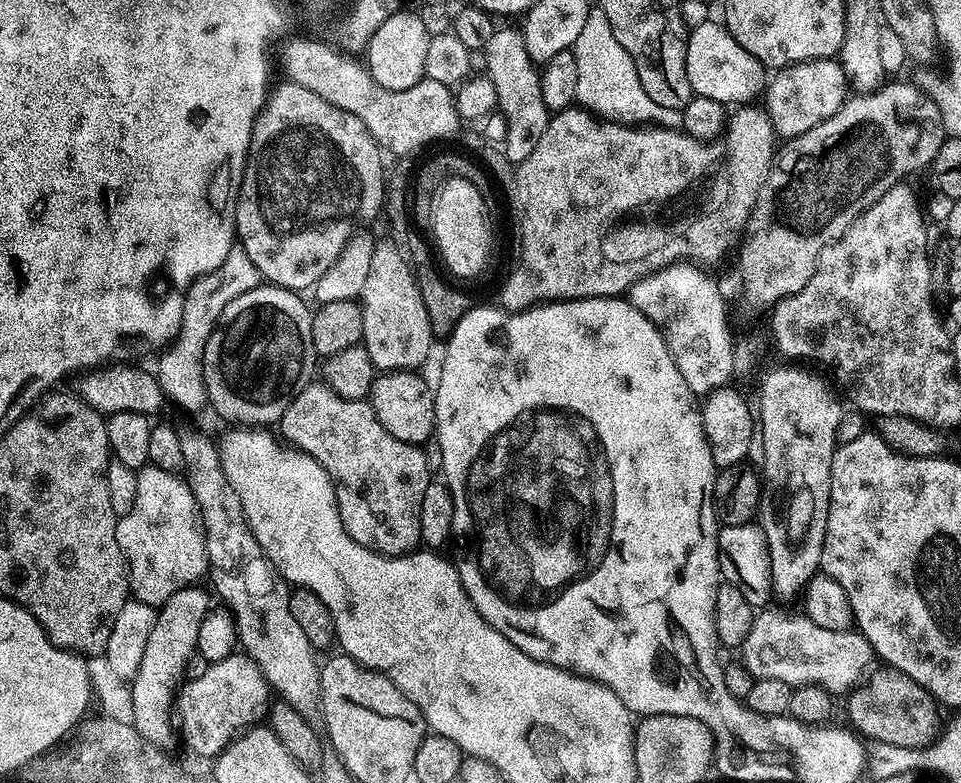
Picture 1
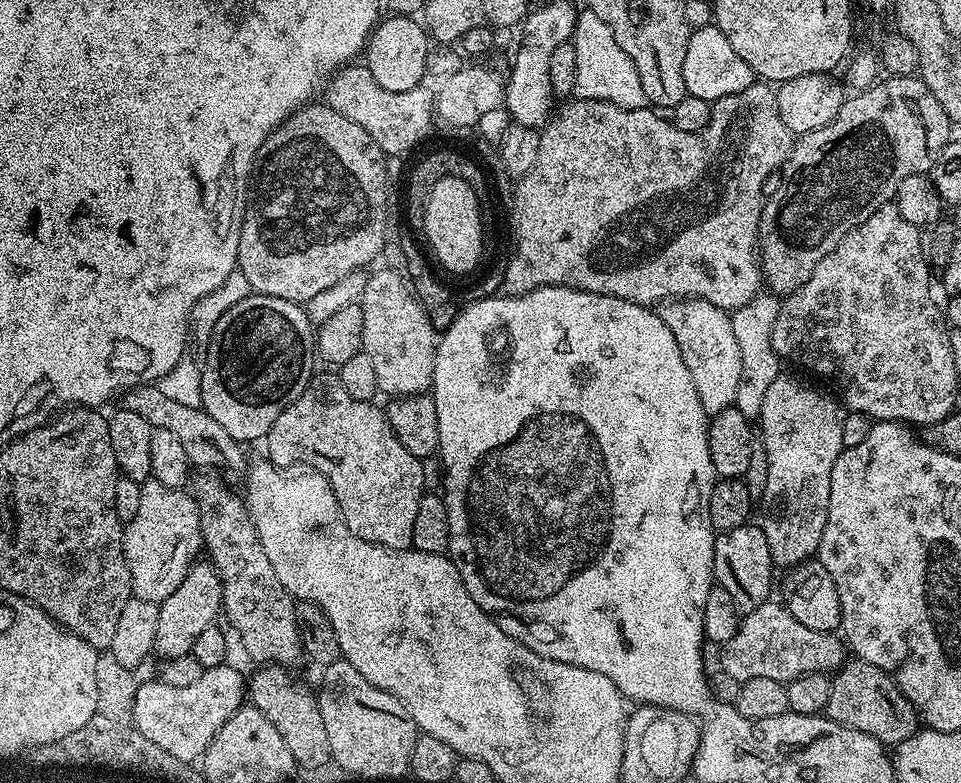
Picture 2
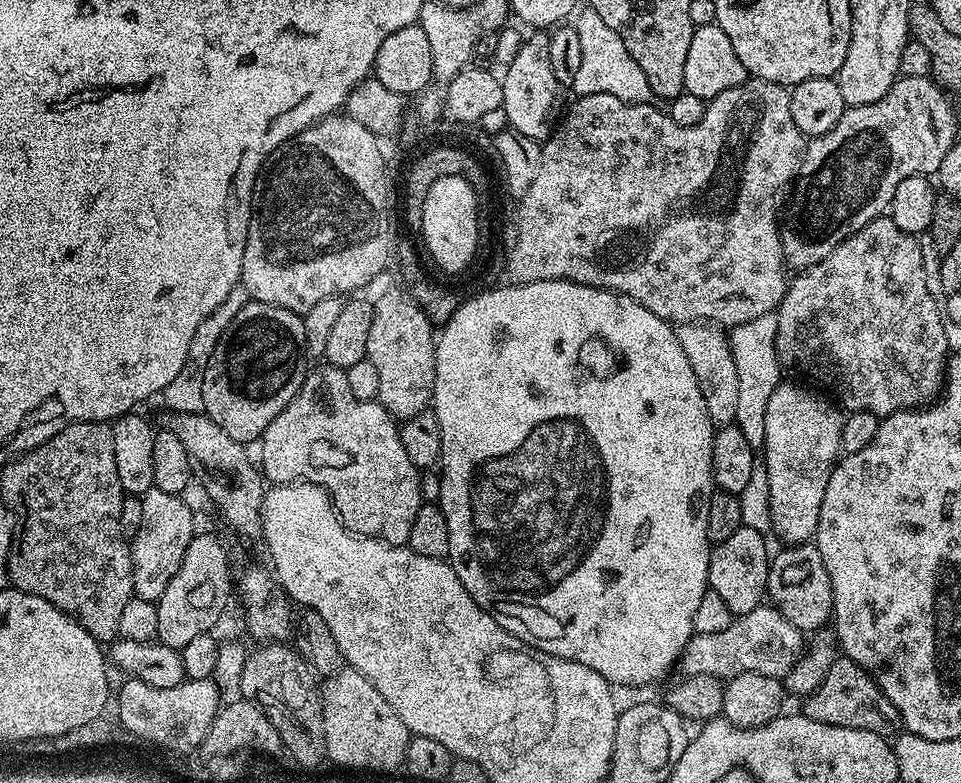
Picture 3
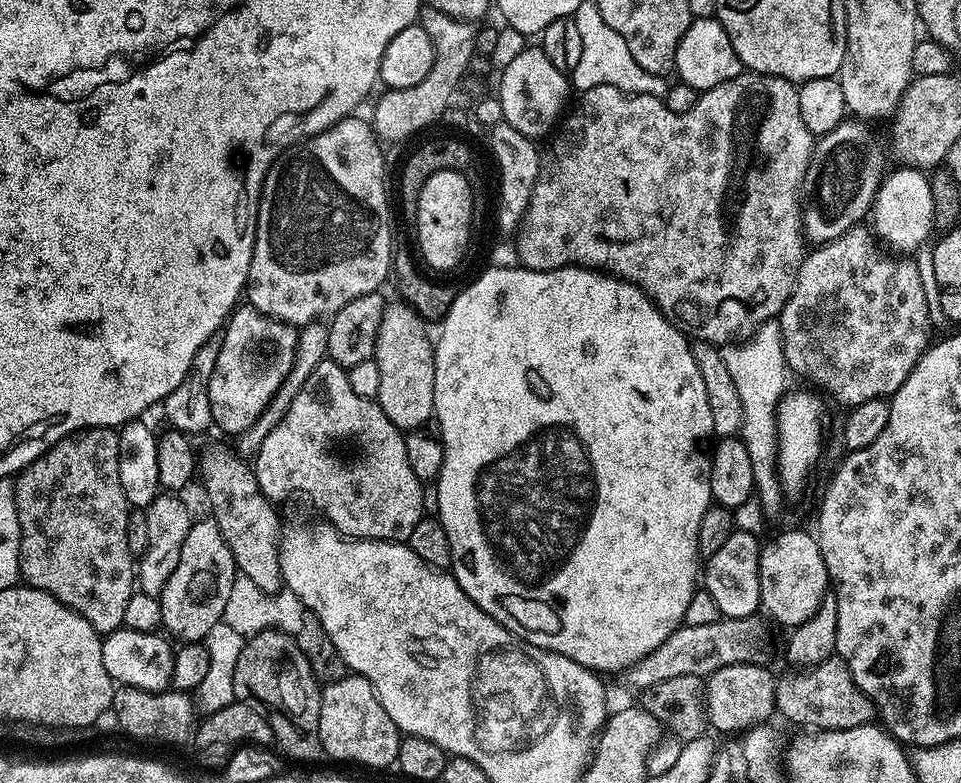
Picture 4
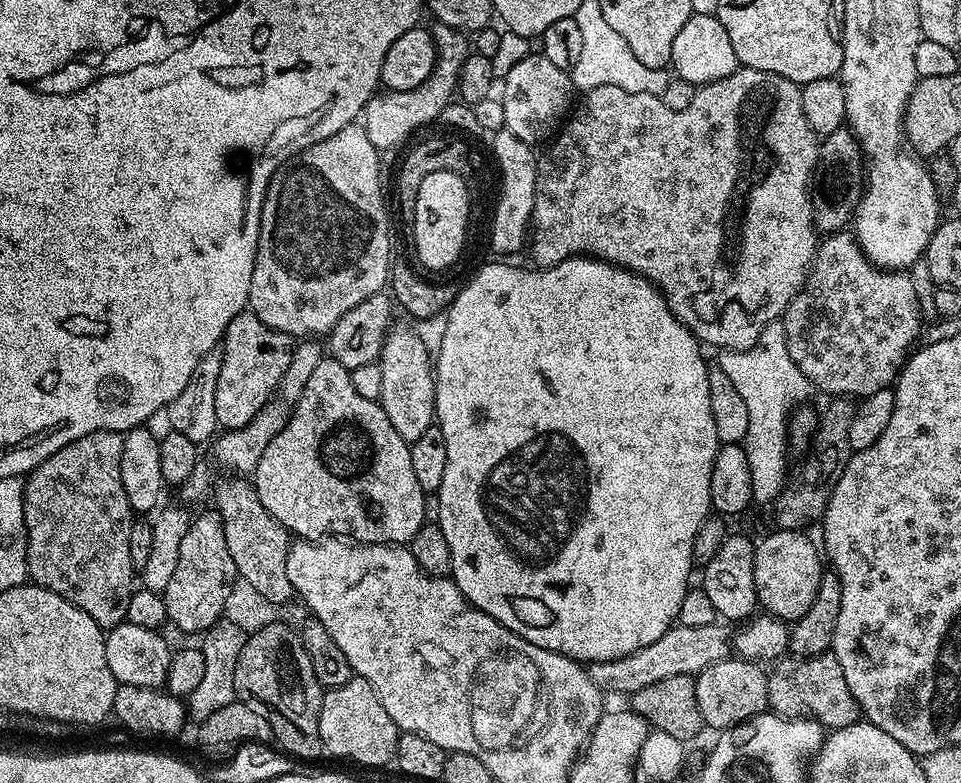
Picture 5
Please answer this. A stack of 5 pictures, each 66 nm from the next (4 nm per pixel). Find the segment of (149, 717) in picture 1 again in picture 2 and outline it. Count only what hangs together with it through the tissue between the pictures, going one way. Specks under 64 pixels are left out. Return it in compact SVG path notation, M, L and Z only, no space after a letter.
M197 562L189 568L186 578L182 578L182 586L170 594L170 598L162 601L158 610L158 638L155 655L164 660L173 660L179 656L189 655L194 646L194 638L202 634L202 630L213 627L217 623L216 615L222 612L222 582L216 567L211 562Z

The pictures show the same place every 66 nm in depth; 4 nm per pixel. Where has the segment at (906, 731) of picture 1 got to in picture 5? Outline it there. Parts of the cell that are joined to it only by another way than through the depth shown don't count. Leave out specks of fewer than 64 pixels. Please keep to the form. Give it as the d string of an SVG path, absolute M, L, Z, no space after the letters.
M831 650L817 656L793 656L781 658L771 665L768 677L768 708L778 716L785 716L788 720L811 718L817 720L825 730L835 730L848 727L862 720L860 703L854 699L850 686L846 686L846 674L842 674L842 666L838 666L838 658Z

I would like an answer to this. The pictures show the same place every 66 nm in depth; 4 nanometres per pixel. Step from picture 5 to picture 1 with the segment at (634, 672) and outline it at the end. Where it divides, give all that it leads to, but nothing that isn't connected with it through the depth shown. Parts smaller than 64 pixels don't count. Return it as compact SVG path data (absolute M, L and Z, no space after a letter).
M772 607L756 612L750 634L738 649L739 663L752 677L777 679L791 686L817 684L833 694L847 693L860 682L862 673L873 663L874 653L859 631L822 630L806 615L795 616L784 608Z

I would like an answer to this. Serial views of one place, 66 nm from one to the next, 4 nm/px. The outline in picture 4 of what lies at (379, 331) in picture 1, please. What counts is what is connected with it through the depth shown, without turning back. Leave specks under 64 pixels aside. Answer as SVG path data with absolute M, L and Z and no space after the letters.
M385 303L382 322L378 326L374 359L382 378L378 382L376 400L396 428L423 428L434 416L434 340L424 329L427 328L425 321L410 305L395 303Z

